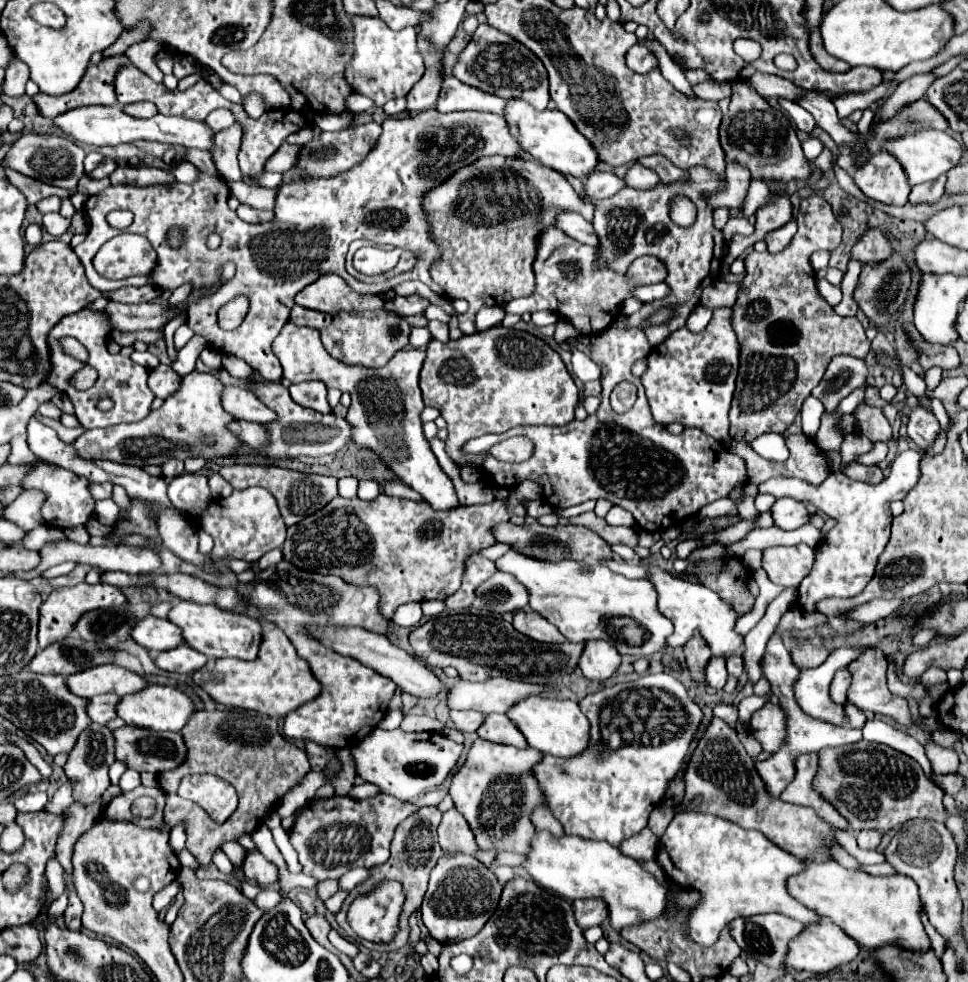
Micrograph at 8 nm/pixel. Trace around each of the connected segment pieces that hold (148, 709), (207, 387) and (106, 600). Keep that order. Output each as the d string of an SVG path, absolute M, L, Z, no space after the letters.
M151 684L145 690L141 690L141 694L125 696L121 700L121 704L117 706L117 712L129 726L141 726L141 728L149 728L149 730L175 730L175 732L179 732L187 724L189 716L195 712L195 704L185 692L181 692L177 688Z
M187 374L181 380L181 388L169 396L161 408L153 410L147 418L135 424L121 424L113 428L87 430L73 442L77 454L85 460L111 460L127 466L145 468L161 464L169 458L187 460L191 456L203 456L205 460L237 456L243 442L227 428L233 420L221 406L221 394L225 386L213 374Z
M85 582L77 586L57 586L49 598L41 604L41 618L39 618L39 650L45 650L47 646L67 638L67 634L73 630L77 620L89 612L89 610L99 610L99 608L109 608L109 606L121 606L125 602L125 596L119 588L109 586L109 584L97 584L89 586Z

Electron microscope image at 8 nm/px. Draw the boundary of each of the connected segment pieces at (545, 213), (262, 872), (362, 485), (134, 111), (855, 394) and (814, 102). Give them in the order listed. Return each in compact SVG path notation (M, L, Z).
M487 156L477 160L473 166L465 166L455 172L445 184L433 188L425 194L425 210L429 224L433 226L433 238L443 248L443 256L433 264L433 280L447 292L447 296L469 302L469 310L460 317L459 328L464 335L476 332L475 314L485 306L505 306L513 298L529 296L535 290L533 260L537 254L537 240L541 230L555 224L557 214L561 212L579 212L585 218L591 218L591 206L581 202L571 184L555 170L533 162L533 160L515 160L505 156Z
M257 850L247 852L247 858L243 862L243 872L245 872L247 880L255 882L261 888L267 888L277 882L277 866L273 862L265 860L265 856Z
M360 480L357 496L365 501L371 501L380 494L379 484L373 480Z
M137 102L137 104L125 106L123 110L131 116L137 116L137 118L149 118L149 116L157 114L157 106L153 102Z
M864 386L863 388L858 388L857 390L853 391L849 396L844 398L839 404L837 411L842 414L852 414L855 408L864 401L865 389L866 386Z
M805 92L805 96L801 100L797 100L805 110L809 110L817 122L817 126L821 126L833 140L835 144L843 146L843 144L855 144L859 142L857 134L851 132L849 128L845 128L837 116L837 110L833 106L833 102L825 96L825 94L817 94L817 92Z

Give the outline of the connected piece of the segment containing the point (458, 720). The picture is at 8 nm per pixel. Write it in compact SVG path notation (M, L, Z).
M451 710L451 720L461 732L477 732L477 728L485 722L485 714L475 710Z

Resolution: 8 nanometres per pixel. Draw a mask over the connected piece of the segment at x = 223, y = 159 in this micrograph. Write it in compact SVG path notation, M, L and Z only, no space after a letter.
M239 122L233 128L221 130L215 136L213 158L217 160L217 170L221 170L221 176L225 180L241 180L243 178L243 172L239 170L239 162L237 162L239 142L241 142L241 124Z

